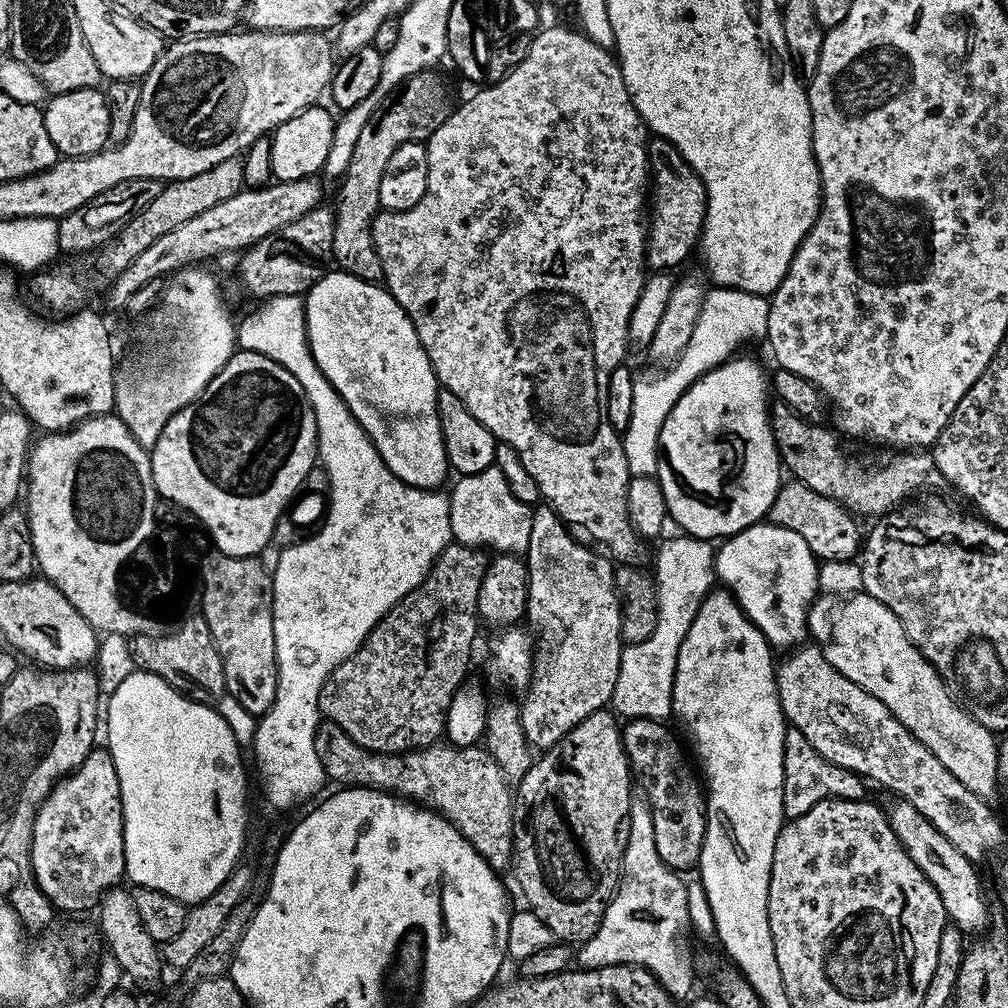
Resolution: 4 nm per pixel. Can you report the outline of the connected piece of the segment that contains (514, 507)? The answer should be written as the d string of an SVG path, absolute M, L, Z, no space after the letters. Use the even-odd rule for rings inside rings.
M493 466L478 474L460 476L457 481L448 496L453 541L465 544L467 548L482 548L496 554L527 553L532 512L529 505L518 502L518 498L510 494L502 470Z

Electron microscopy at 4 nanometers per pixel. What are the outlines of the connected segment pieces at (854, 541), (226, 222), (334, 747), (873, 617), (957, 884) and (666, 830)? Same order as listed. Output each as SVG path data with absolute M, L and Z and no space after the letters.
M792 478L789 481L789 484L788 481L781 483L767 519L786 530L802 534L802 538L806 538L806 546L810 546L817 561L853 559L862 548L862 532L860 536L860 528L856 525L857 517L838 501L810 490L810 486L806 486L801 480Z
M307 176L301 180L272 182L255 190L241 190L234 194L234 198L226 198L226 202L219 202L210 210L183 222L139 254L134 267L128 267L115 277L116 285L112 288L113 306L119 310L123 309L125 300L136 288L197 262L208 262L204 260L218 255L219 252L239 253L241 250L247 250L270 233L277 232L282 226L310 214L310 210L321 207L323 201L320 199L324 196L324 188L318 181L319 179Z
M324 720L316 727L314 734L314 750L318 750L318 762L322 762L322 770L329 781L337 780L340 786L357 788L379 788L382 792L391 792L400 798L413 802L423 802L427 807L437 811L453 824L474 846L474 850L497 870L507 869L512 863L512 810L514 792L510 782L502 774L498 762L488 753L484 746L457 746L447 742L437 742L425 748L416 748L412 752L371 752L359 748L333 720Z
M863 590L849 596L820 594L808 609L808 635L838 674L874 694L966 790L985 798L997 795L998 740L993 729L981 724L967 707L958 703L944 677L912 644L893 610Z
M899 798L891 801L892 809L887 809L886 815L898 842L910 854L914 866L926 874L928 881L938 890L938 898L942 898L944 913L951 923L960 927L965 934L980 934L989 927L990 907L984 901L984 890L980 886L980 876L976 873L977 865L967 860L958 850L958 846L950 846L947 838L942 838L938 830L908 800Z
M629 719L623 725L622 735L624 752L628 755L628 767L632 769L635 783L639 791L640 788L644 791L644 796L648 799L648 808L652 811L650 819L654 830L654 846L658 846L658 858L662 858L662 862L675 872L684 874L687 873L687 868L695 869L700 862L704 835L708 825L706 792L698 776L698 781L696 781L696 776L692 773L692 768L688 765L688 760L684 757L684 752L680 749L675 734L667 728L668 726L667 723L659 720Z

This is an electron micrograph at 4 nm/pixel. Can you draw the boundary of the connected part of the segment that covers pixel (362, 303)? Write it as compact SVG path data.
M329 270L319 282L312 285L303 297L303 302L304 325L308 331L308 349L312 351L312 357L318 366L318 370L327 378L330 386L334 386L337 394L344 399L355 420L364 427L364 433L368 435L372 445L375 446L380 457L386 462L386 466L399 480L406 482L410 486L429 490L439 489L441 487L440 483L447 476L450 476L448 451L444 445L444 425L442 423L442 415L440 416L440 392L442 393L442 388L436 379L436 372L432 368L430 358L410 322L406 310L402 310L402 306L398 306L398 302L392 297L387 287L380 284L371 284L368 280L360 280L356 276L351 276L349 272L341 272L339 270Z

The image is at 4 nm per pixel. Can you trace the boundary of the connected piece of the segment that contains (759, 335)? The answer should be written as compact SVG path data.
M719 286L707 289L704 294L703 304L699 310L698 320L695 322L694 331L687 342L686 350L673 364L665 369L663 376L658 376L650 382L644 382L642 378L636 380L634 388L634 407L631 411L630 422L624 429L622 439L624 442L624 453L627 458L627 466L632 476L651 476L657 470L657 458L659 456L659 440L661 426L665 418L669 416L670 410L677 404L678 398L710 369L716 368L725 361L731 359L744 344L756 340L763 341L768 335L769 328L769 306L767 297L752 295L739 288L722 288Z

